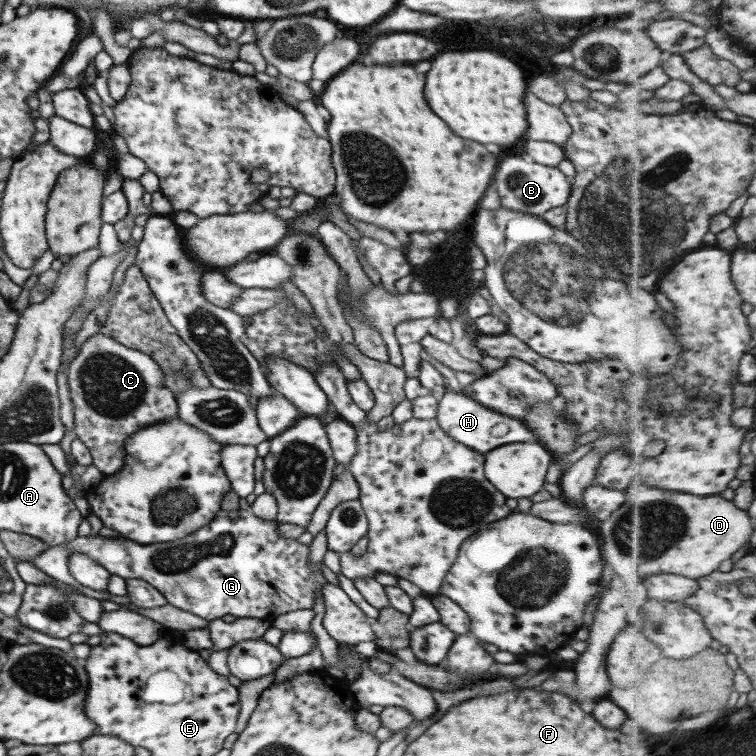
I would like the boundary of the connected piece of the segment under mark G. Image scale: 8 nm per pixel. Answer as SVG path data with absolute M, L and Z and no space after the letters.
M220 509L218 513L216 513L216 517L212 519L212 521L206 526L199 528L196 533L192 535L186 536L185 538L174 540L172 543L153 543L150 545L140 545L132 540L125 538L101 538L98 541L95 541L95 536L90 534L89 536L77 537L72 541L68 541L68 543L64 543L62 546L66 546L68 550L74 553L82 553L87 554L89 557L92 557L92 560L95 560L102 568L106 568L110 575L116 575L122 577L124 579L128 578L138 578L149 582L154 588L157 588L165 597L168 604L175 606L176 608L180 608L182 610L191 612L200 618L204 618L204 620L214 620L215 618L222 618L222 616L226 616L226 614L232 614L232 616L236 616L237 618L257 618L264 619L270 618L270 616L280 616L282 614L286 614L295 610L302 609L312 609L314 604L314 600L316 598L316 594L320 593L320 590L324 583L326 583L326 579L321 572L321 563L319 564L310 564L308 561L309 554L309 546L300 544L296 539L288 539L284 538L284 536L280 537L280 533L278 533L278 522L274 521L266 521L262 520L259 517L256 517L254 513L248 512L248 510L237 509L237 510L228 510L225 511Z

